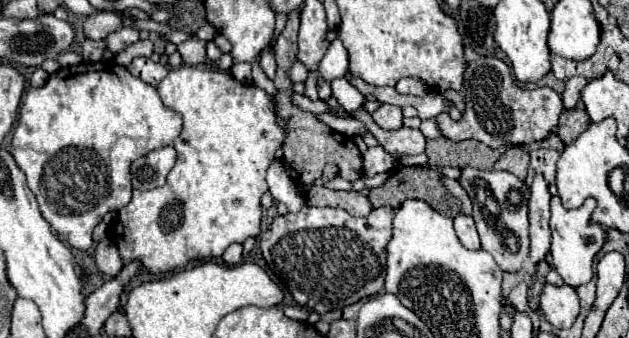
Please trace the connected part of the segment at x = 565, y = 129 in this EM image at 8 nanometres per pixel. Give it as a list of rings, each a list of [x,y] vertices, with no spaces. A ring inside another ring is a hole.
[[[577,105],[575,109],[569,109],[569,111],[563,111],[563,113],[561,113],[557,135],[559,135],[559,139],[561,139],[565,145],[569,145],[569,143],[573,143],[589,125],[591,125],[589,115],[585,113],[583,105]]]

